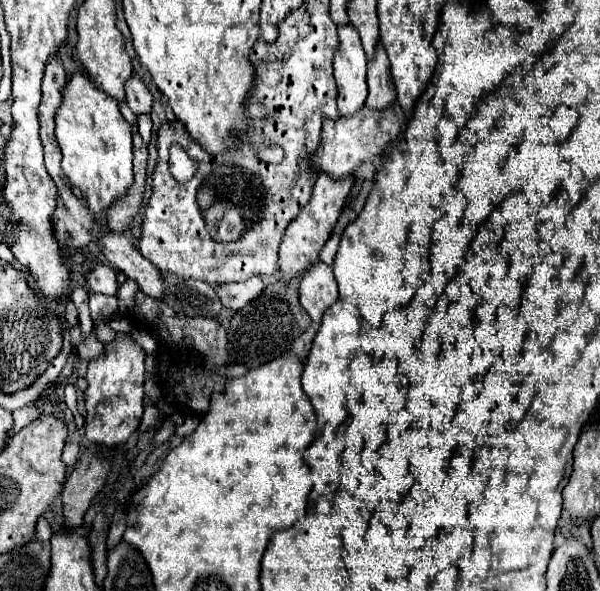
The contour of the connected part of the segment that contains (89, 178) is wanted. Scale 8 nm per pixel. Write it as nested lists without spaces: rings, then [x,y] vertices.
[[[77,71],[65,85],[63,105],[55,117],[57,121],[57,141],[63,153],[63,173],[67,181],[81,189],[89,213],[99,215],[119,201],[133,183],[131,171],[131,125],[123,119],[119,111],[119,101],[111,95],[95,89],[87,73]]]

